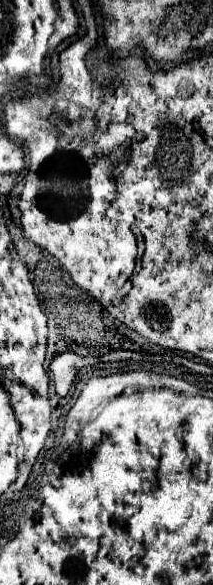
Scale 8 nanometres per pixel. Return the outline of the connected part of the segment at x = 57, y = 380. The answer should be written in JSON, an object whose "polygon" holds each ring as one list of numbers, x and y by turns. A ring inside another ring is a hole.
{"polygon":[[73,352,58,354,52,364,52,374,54,374,54,384,56,384,56,394,66,396,68,388,71,387,76,374,83,367,100,362,102,356,79,356]]}

